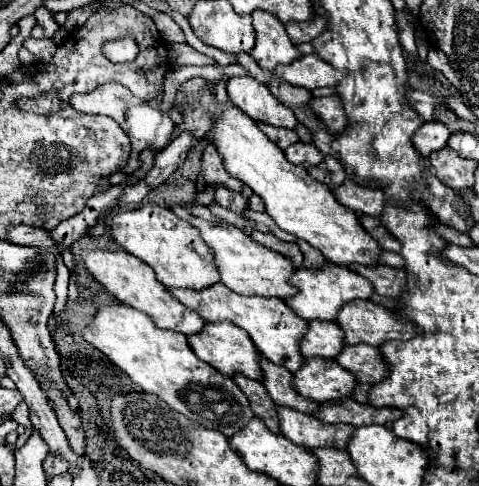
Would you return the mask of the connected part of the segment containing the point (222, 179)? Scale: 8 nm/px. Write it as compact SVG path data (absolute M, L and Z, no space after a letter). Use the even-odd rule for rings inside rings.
M213 143L205 147L201 161L203 161L201 173L203 173L207 185L227 185L227 189L231 189L231 191L241 191L243 189L243 181L239 181L237 177L231 177L225 171L223 159L219 157L219 151Z

